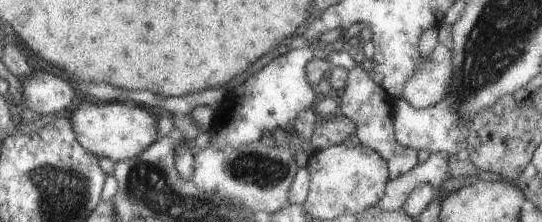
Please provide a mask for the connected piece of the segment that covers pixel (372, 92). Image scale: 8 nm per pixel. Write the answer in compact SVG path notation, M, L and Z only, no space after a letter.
M354 66L347 75L346 85L336 95L339 108L337 113L347 117L354 124L353 134L358 138L359 145L375 151L386 162L388 179L393 180L399 175L410 171L418 163L414 148L401 146L393 136L393 101L380 84L374 83L361 66Z

